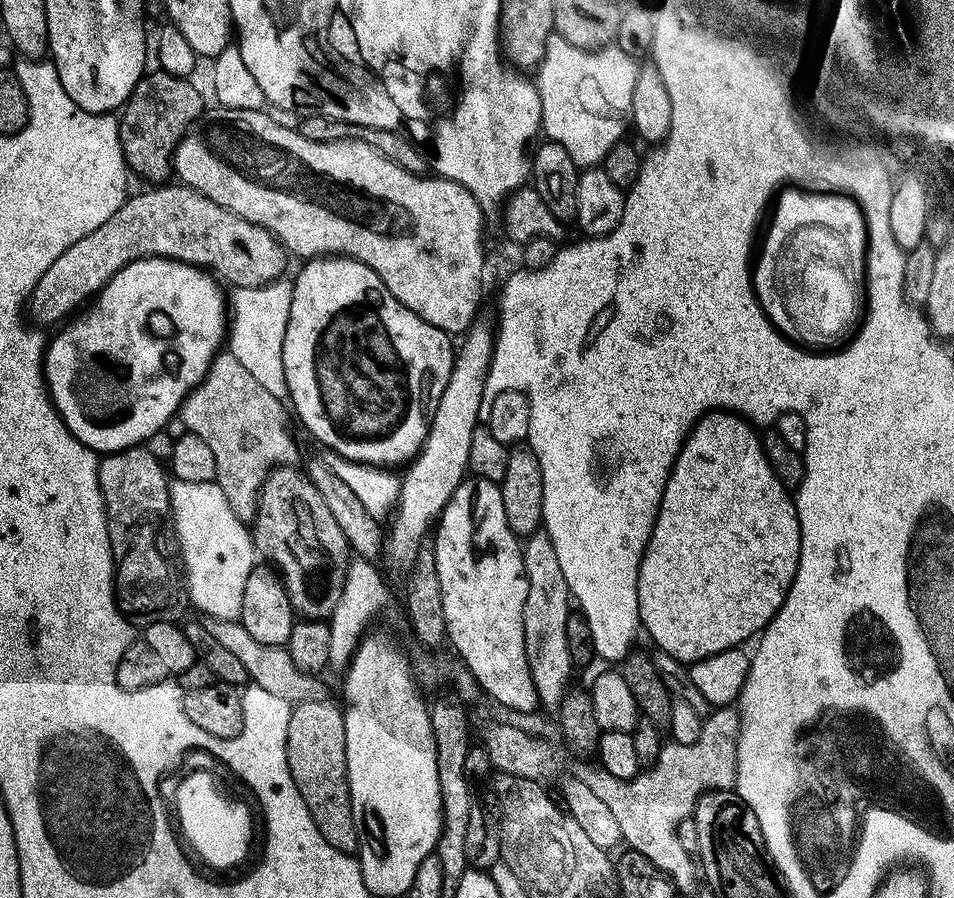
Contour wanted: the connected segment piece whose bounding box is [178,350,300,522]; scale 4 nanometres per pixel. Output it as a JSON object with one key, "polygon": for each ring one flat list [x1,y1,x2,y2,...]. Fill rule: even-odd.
{"polygon":[[230,350,217,352,201,384,180,405,178,420,187,431,198,434,210,445,218,462,215,484,226,494,230,510,237,518,251,522,256,518,256,501,274,466,299,465,300,448,288,429,289,413,270,390,263,388,234,358]]}

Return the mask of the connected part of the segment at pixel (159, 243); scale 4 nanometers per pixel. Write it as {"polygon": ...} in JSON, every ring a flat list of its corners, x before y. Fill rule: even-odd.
{"polygon":[[164,182,149,188,152,188,149,192,140,192,137,196,136,193,129,195,124,205,114,214,110,214,110,218,106,218,106,222,102,222,98,230,90,230,86,238,78,238,74,246,62,250,62,254,58,254,58,258,50,262,50,270,42,274,30,297,30,316,32,308,32,316,37,320,33,321,37,325,56,323,59,325,77,311,75,308,87,296,92,298,100,293,118,270,122,270,130,262,147,256,165,256,171,260,181,260,184,264,194,264,197,268,215,274,225,285,232,284,231,286,270,284,285,275,284,263,290,260,290,256,270,230,254,222,246,222,246,218,226,210,218,202,206,198,198,190,188,188,185,184]]}

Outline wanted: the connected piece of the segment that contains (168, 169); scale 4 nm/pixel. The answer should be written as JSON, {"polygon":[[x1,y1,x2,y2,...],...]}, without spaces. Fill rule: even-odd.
{"polygon":[[159,70,151,72,140,77,131,98,119,113,120,145,124,161,135,175,137,172,142,179,152,180,148,182,164,182,173,175,172,158,180,139,201,119,205,108,191,79]]}

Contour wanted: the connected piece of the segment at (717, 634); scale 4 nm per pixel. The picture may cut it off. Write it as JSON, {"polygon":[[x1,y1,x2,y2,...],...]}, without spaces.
{"polygon":[[713,410,707,412,688,432,684,445,680,447,678,458,674,462,672,472,662,494,660,509,656,515,656,525,648,539,644,556,640,560,638,570,638,610,643,631,648,631,650,639,661,652,670,654,685,666,691,666,695,660,710,658,710,654,718,654,727,648,743,645,748,640,763,632,764,627,772,621,774,614,782,606,786,594,796,577,798,558,800,557,800,523,796,513,795,499,789,489,779,480,768,461,761,444,761,433,743,415,732,410]]}

